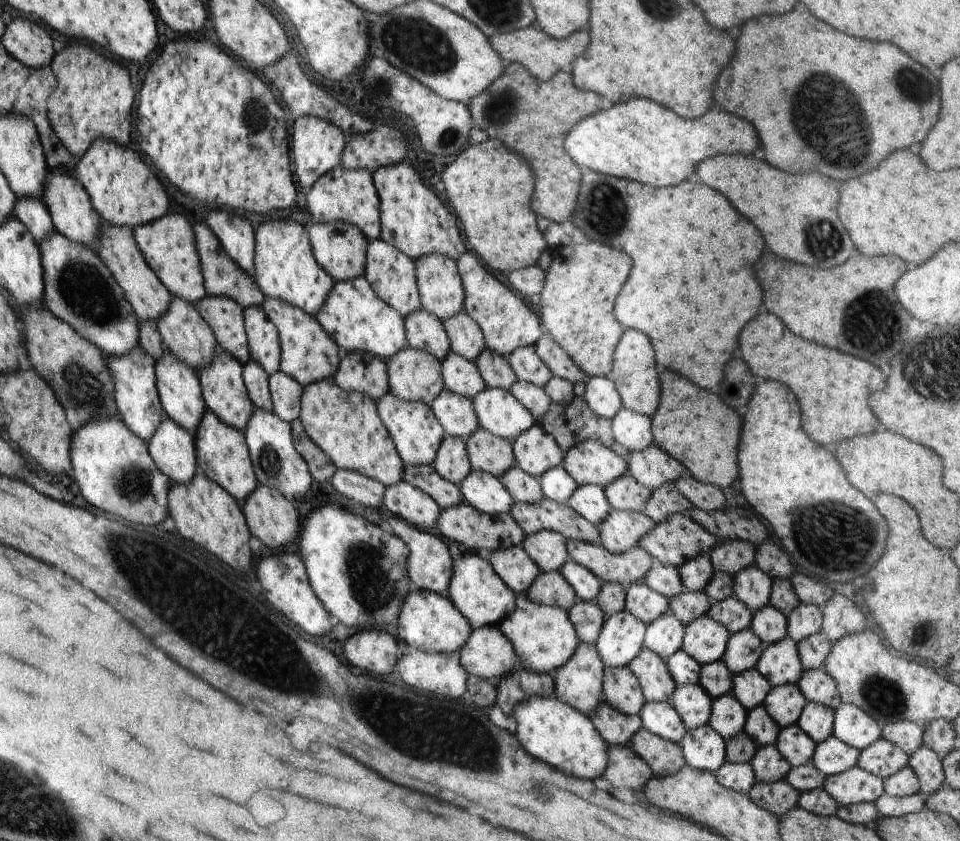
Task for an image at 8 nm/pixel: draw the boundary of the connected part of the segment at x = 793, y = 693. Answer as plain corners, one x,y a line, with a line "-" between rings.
789,684
773,686
762,705
783,729
797,724
802,709
807,705
807,700
797,684

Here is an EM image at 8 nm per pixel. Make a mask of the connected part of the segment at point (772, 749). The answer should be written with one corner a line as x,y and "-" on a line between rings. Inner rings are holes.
775,744
759,747
749,763
756,775
756,783
784,780
792,767

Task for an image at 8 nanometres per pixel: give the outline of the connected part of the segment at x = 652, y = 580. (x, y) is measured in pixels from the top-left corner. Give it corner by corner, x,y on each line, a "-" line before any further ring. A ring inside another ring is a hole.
652,557
650,570
644,581
654,592
663,594
667,599
675,597
684,588
678,569
675,566
664,564
654,557

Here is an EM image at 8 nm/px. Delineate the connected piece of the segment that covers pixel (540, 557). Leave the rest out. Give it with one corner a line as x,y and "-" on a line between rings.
542,529
525,535
521,545
536,563
540,573
558,572
570,560
566,538
553,530

